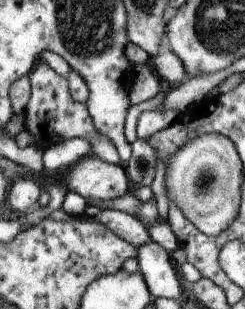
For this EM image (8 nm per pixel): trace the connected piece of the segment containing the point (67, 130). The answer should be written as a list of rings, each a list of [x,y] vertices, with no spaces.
[[[43,61],[37,65],[37,69],[29,77],[33,83],[33,97],[25,111],[25,117],[27,117],[27,131],[35,135],[35,145],[39,149],[49,151],[51,147],[67,143],[71,139],[89,139],[93,143],[93,149],[95,149],[93,153],[97,157],[113,165],[123,165],[117,145],[95,127],[95,119],[91,117],[89,105],[75,101],[75,97],[71,95],[71,83],[67,77],[61,77],[51,65]]]

